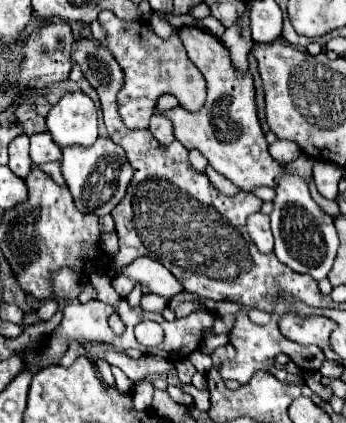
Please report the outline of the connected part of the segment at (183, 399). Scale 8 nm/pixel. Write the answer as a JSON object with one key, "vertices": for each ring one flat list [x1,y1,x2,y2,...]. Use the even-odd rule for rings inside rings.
{"vertices":[[169,385,167,387,167,392,169,392,169,395,175,402,181,405,191,406,194,404,194,399,191,395,184,393,179,388,175,388,175,386]]}

